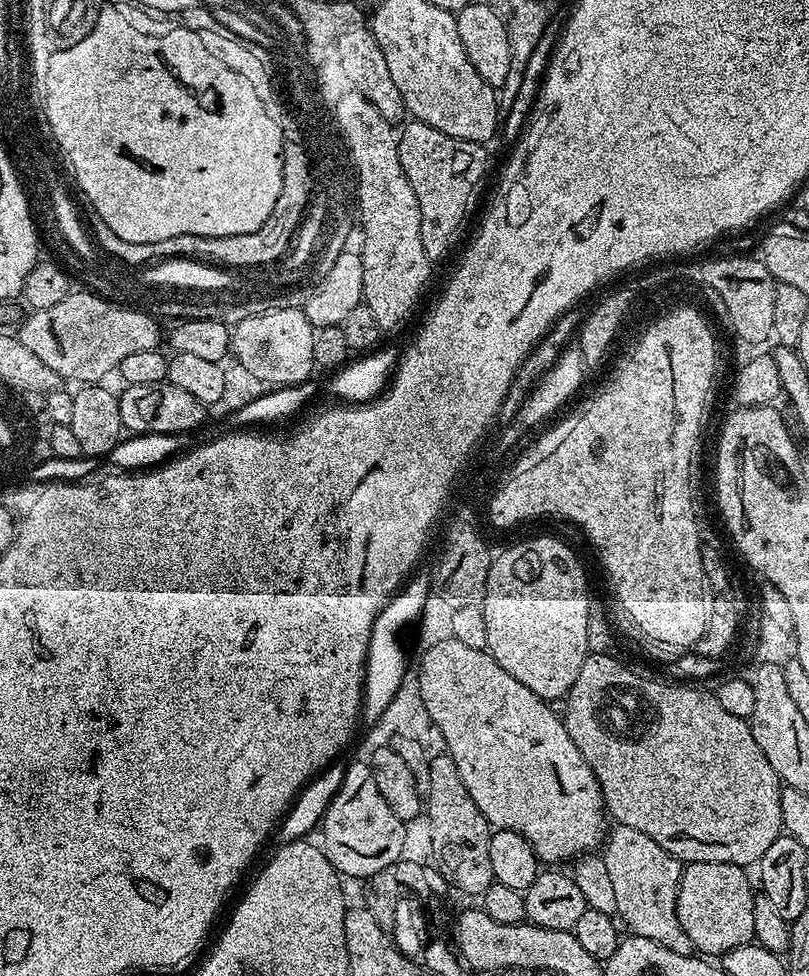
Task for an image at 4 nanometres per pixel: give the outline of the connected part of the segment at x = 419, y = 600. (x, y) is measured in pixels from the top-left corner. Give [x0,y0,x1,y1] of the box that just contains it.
[362,574,430,722]

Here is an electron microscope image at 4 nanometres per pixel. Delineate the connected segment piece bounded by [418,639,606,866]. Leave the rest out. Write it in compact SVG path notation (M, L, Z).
M450 639L438 643L436 646L430 646L420 652L420 662L418 662L418 682L421 684L421 698L426 706L426 714L431 720L431 727L444 739L447 755L451 756L454 766L458 766L458 774L462 774L462 782L466 782L466 790L470 790L470 798L474 798L474 803L478 806L478 810L482 810L482 814L488 819L489 825L493 829L514 830L514 834L522 834L522 838L526 838L526 842L530 842L530 846L536 852L537 861L546 863L548 866L564 866L569 862L575 861L577 858L592 854L603 845L606 835L606 809L604 799L602 798L602 790L598 786L598 778L594 778L594 774L590 770L590 766L586 762L586 758L582 758L582 754L578 754L578 746L574 746L574 742L570 742L570 734L566 730L563 719L558 715L549 701L538 698L538 694L534 694L534 690L526 690L526 686L522 686L522 682L518 682L518 678L514 678L510 674L506 674L506 670L502 670L502 666L498 666L498 662L487 650L474 650L471 646L466 646L462 642Z

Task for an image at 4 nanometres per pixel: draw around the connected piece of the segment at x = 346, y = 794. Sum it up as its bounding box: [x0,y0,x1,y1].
[322,759,408,878]

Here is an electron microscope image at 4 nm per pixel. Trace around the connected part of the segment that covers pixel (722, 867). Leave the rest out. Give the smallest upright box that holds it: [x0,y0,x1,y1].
[676,862,756,958]

